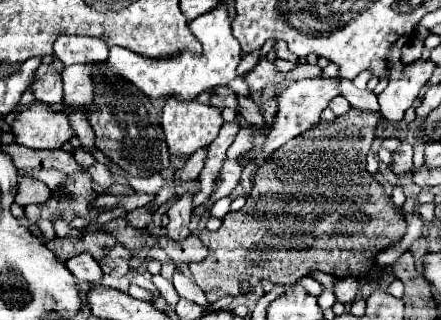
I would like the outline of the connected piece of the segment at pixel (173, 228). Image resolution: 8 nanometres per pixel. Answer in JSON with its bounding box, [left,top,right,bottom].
[167,191,197,241]

